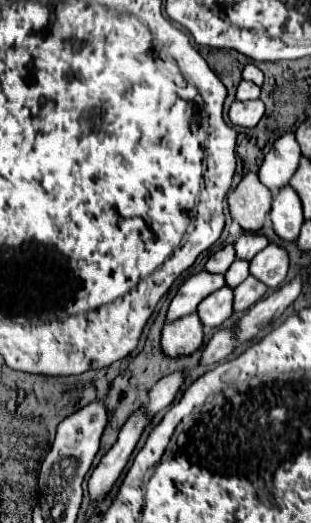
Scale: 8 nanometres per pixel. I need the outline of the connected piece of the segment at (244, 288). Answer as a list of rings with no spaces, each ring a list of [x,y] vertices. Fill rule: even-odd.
[[[248,276],[240,286],[236,286],[234,290],[234,312],[246,312],[250,306],[254,306],[258,300],[262,300],[268,292],[268,286],[262,284],[260,280],[256,280],[254,276]]]

